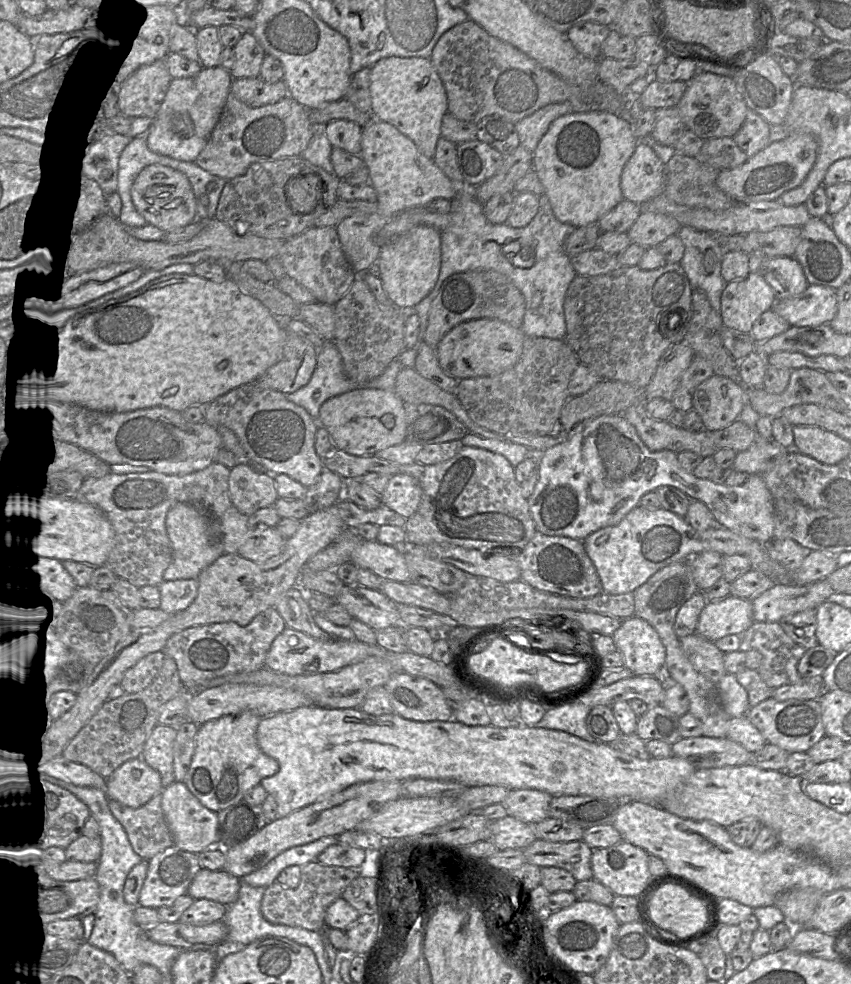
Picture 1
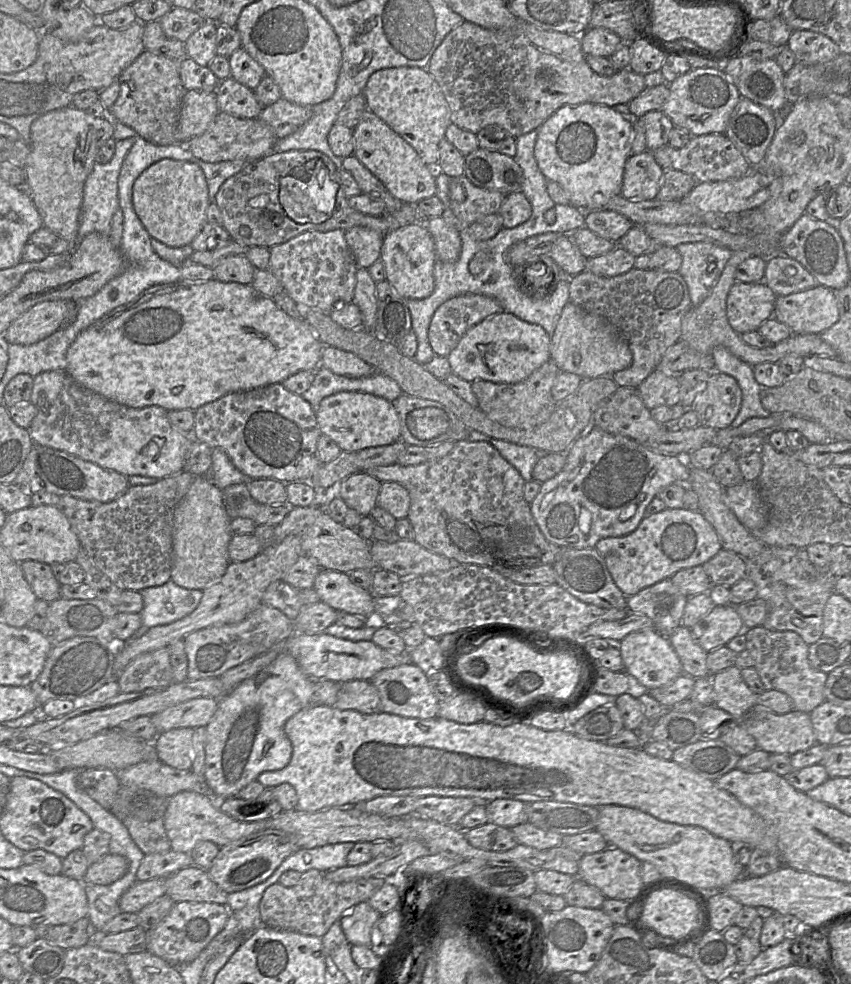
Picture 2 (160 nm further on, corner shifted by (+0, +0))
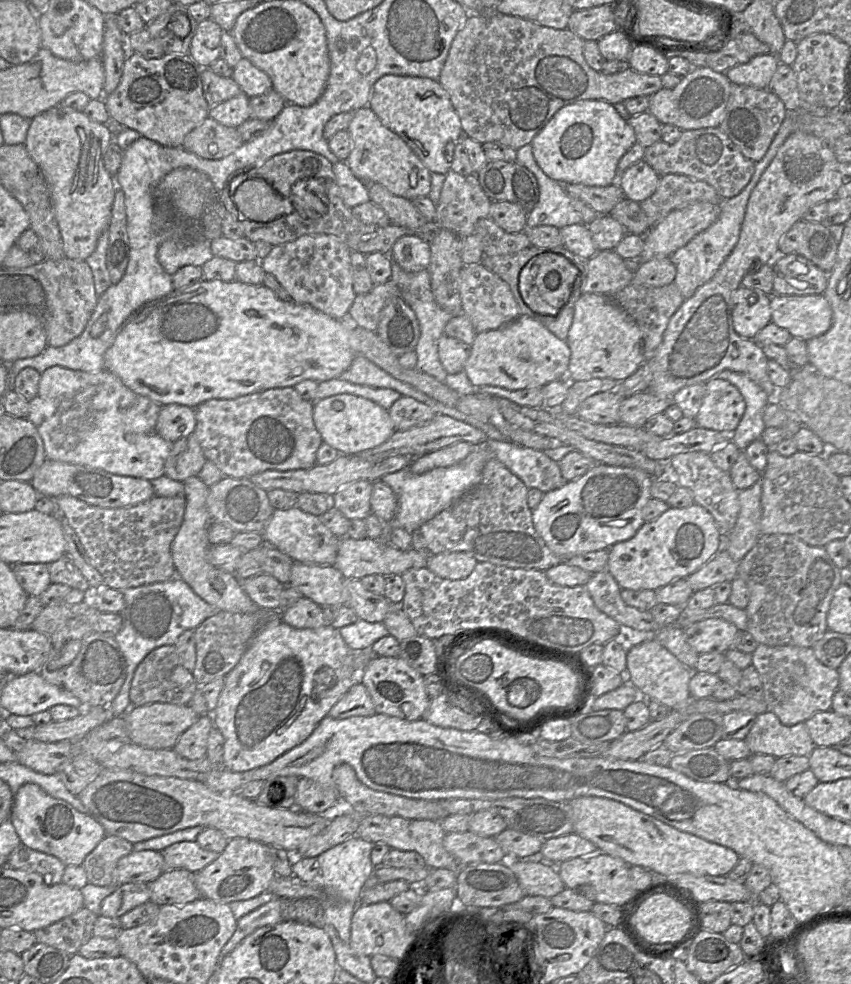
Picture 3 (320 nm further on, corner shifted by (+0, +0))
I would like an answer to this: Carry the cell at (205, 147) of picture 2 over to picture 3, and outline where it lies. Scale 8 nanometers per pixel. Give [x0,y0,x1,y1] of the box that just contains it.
[182,116,243,160]

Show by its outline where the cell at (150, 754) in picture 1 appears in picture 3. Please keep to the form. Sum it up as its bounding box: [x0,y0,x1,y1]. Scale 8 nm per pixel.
[173,712,213,760]

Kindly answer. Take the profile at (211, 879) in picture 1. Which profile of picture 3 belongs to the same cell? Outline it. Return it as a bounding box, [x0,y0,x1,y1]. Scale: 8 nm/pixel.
[148,869,201,906]

